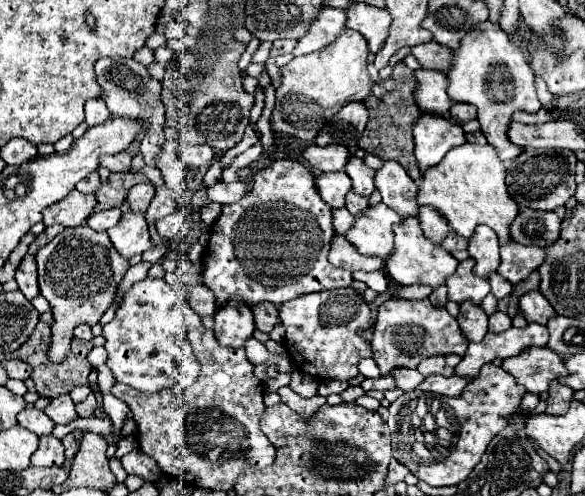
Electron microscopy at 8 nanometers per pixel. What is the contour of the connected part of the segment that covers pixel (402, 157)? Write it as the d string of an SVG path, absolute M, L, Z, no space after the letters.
M398 61L394 65L394 73L392 73L392 79L396 81L396 87L394 91L386 93L382 99L376 99L374 95L366 97L364 105L370 113L370 119L368 119L368 125L366 125L366 131L362 133L360 141L358 141L358 147L372 153L372 155L378 155L380 159L392 159L392 161L398 161L414 181L420 179L420 169L418 169L418 163L414 161L414 137L412 137L412 129L418 121L418 117L422 117L420 109L416 107L414 103L414 89L416 89L416 77L414 77L414 71L408 69L404 65L404 61Z

